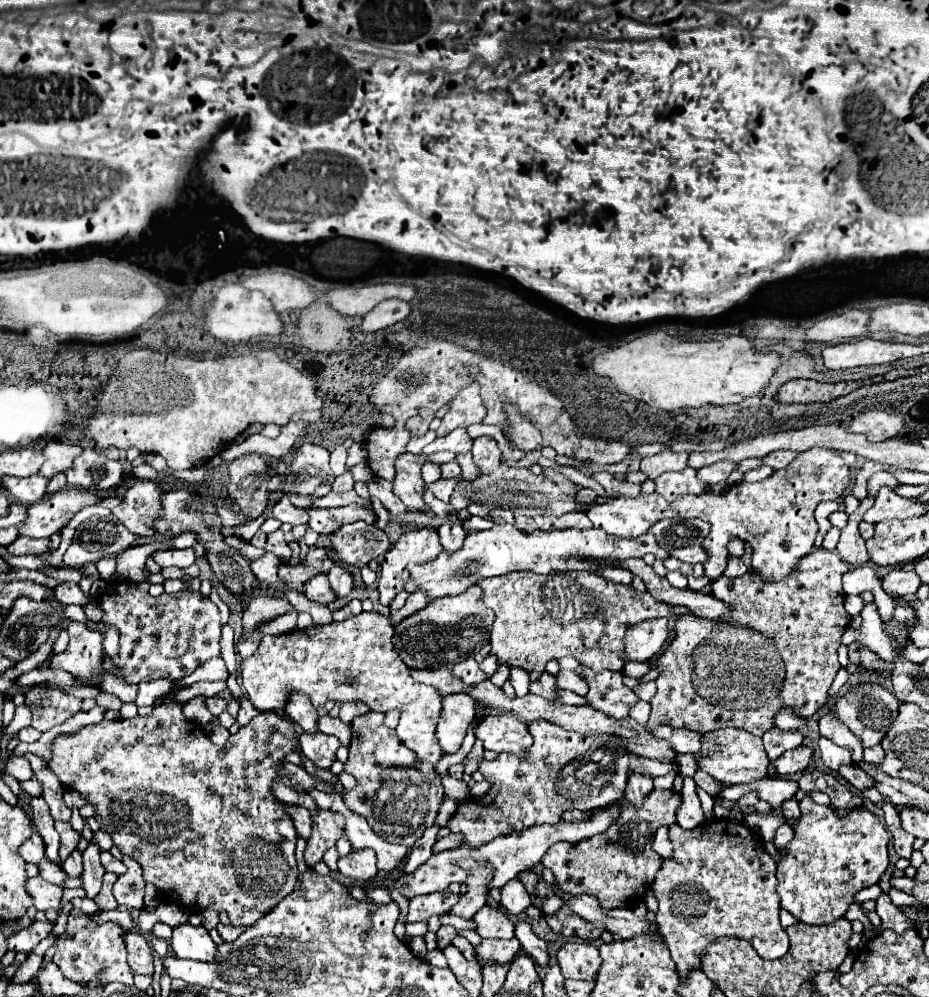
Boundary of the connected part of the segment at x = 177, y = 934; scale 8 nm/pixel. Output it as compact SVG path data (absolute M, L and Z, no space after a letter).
M182 923L174 927L170 945L180 959L192 959L192 961L204 961L212 963L218 951L218 945L212 941L208 929L204 925L192 925Z

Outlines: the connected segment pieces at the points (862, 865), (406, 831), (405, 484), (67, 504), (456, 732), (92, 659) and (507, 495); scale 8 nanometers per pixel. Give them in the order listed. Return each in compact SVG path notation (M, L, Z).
M804 797L800 801L800 811L800 817L792 825L794 839L780 849L776 873L780 907L802 923L834 923L844 917L858 891L880 881L888 867L886 847L890 833L886 831L882 819L864 805L850 809L846 817L840 817L830 805L818 805Z
M368 711L354 717L350 757L344 763L344 771L356 777L356 787L344 793L346 807L364 815L376 833L420 837L426 827L434 825L444 797L440 777L432 763L420 763L416 753L404 747L396 731L384 725L384 713Z
M404 453L396 459L396 479L394 479L394 493L402 499L402 503L410 511L424 513L426 517L436 517L424 503L426 483L422 479L420 467L426 461L424 455L410 455Z
M62 489L54 495L48 495L48 501L42 499L28 507L28 517L18 527L18 535L26 537L50 537L58 533L80 509L98 503L98 495L76 489Z
M446 695L436 727L436 739L444 753L456 753L476 715L474 699L468 695Z
M74 621L68 625L68 633L68 649L52 655L50 667L70 671L80 681L98 681L100 673L104 671L102 661L106 654L102 646L102 635Z
M481 436L473 440L471 453L475 465L480 469L480 479L460 481L458 489L452 493L454 509L468 507L468 501L478 501L488 507L540 507L546 509L546 515L562 515L568 511L588 511L590 505L578 505L576 495L562 493L560 485L544 475L534 475L530 469L514 469L500 463L500 449L490 436Z

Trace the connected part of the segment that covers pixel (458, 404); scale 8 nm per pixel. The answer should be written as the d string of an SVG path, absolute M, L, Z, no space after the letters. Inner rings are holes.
M470 385L466 389L462 389L454 399L454 417L450 419L450 413L448 417L442 419L442 425L440 429L436 431L438 437L444 437L448 435L450 431L444 431L444 429L458 429L458 427L468 427L472 423L480 423L482 417L486 415L486 409L482 405L482 397L480 397L480 387L476 385ZM460 423L460 425L458 425ZM448 425L448 427L446 427ZM458 425L458 427L456 427Z

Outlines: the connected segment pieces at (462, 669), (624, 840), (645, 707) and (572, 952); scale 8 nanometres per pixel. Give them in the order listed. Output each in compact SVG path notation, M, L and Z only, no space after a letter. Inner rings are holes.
M468 657L468 659L462 661L462 663L456 663L454 669L452 669L452 673L458 675L460 679L464 679L464 681L470 683L470 685L488 679L488 675L484 675L484 671L478 667L478 663L476 663L474 657Z
M654 789L642 809L632 807L626 799L620 801L624 805L620 819L612 823L604 833L584 839L580 843L554 843L542 859L542 865L548 867L556 883L572 895L592 893L600 899L602 907L630 907L632 901L640 901L646 887L651 886L656 871L662 867L662 857L652 851L654 833L662 825L676 823L676 809L680 805L680 795L674 791Z
M638 701L638 703L630 709L630 715L646 729L646 727L648 727L648 719L650 719L650 703Z
M584 941L564 943L556 957L566 979L594 979L600 967L598 947Z

